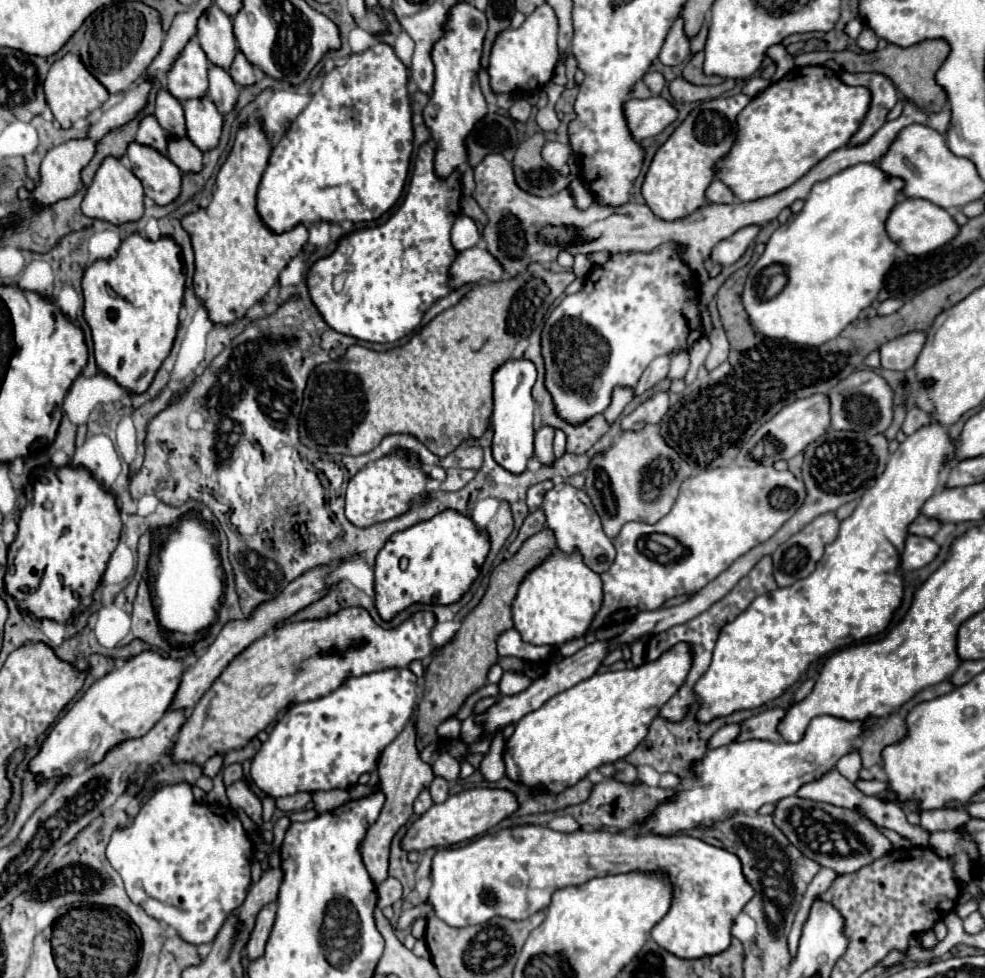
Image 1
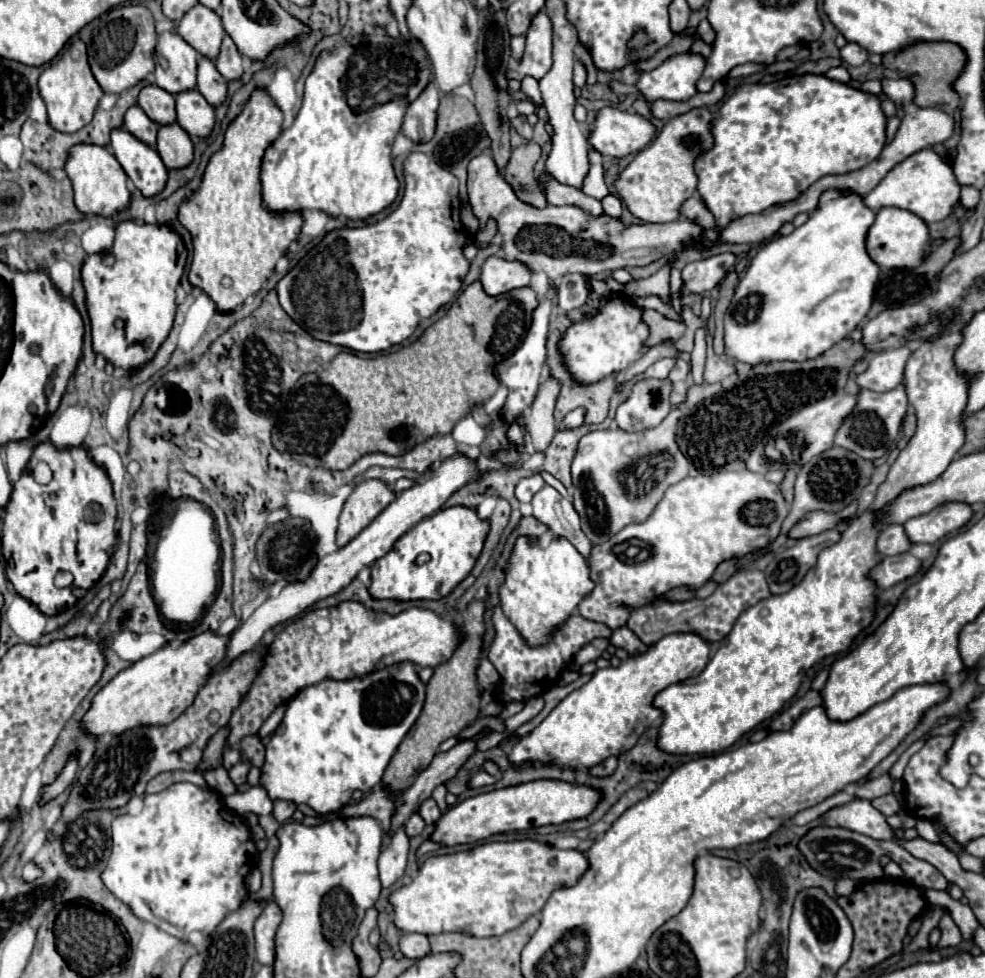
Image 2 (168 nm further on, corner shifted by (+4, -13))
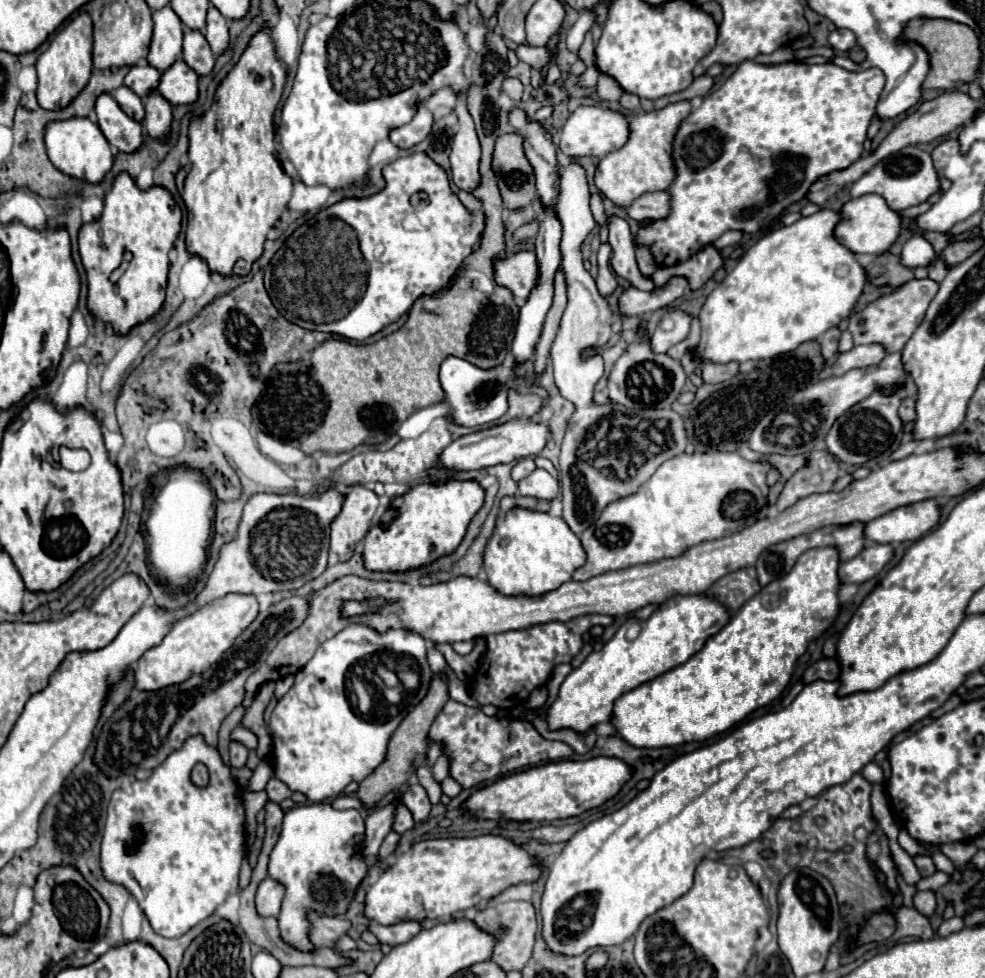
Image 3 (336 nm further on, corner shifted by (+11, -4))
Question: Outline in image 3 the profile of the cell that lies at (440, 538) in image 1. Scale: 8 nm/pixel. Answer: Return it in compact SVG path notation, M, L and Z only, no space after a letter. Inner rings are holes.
M428 480L420 482L412 488L408 488L404 494L396 494L390 500L390 508L396 510L396 516L390 524L372 524L364 538L364 564L368 570L386 570L386 572L398 572L406 568L416 568L420 564L428 564L432 560L438 560L450 552L456 550L456 546L462 542L466 528L472 520L472 516L480 510L484 504L484 488L476 480Z

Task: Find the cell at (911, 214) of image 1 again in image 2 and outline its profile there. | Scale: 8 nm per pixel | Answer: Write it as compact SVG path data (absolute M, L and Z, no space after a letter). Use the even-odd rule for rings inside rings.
M895 207L881 209L867 233L867 253L877 265L891 267L891 269L919 267L927 257L929 243L931 243L931 237L929 237L927 223L921 217L915 217L915 213L905 209L895 209Z

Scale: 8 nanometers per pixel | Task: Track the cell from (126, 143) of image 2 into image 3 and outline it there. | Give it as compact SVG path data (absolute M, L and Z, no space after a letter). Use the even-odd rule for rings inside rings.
M100 94L100 96L96 98L94 110L96 110L96 114L98 114L98 126L100 126L100 130L104 132L104 136L108 138L108 142L110 142L112 146L118 146L120 152L134 152L134 150L140 148L140 144L142 144L142 128L140 128L140 124L138 124L136 120L128 118L128 116L122 112L122 108L120 108L118 102L112 98L112 94Z

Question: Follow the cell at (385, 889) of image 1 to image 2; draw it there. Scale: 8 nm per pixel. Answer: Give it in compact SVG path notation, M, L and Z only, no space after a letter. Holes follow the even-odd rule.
M399 827L379 857L379 877L383 889L389 889L403 875L407 863L407 851L409 851L409 839L405 827Z

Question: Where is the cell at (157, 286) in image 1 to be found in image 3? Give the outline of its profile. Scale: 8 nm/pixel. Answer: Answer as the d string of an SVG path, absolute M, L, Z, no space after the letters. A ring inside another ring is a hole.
M120 172L104 196L100 218L82 224L78 244L88 276L88 310L96 318L112 322L118 334L126 334L132 326L152 318L160 310L166 296L168 252L176 242L180 222L182 210L168 188L152 186L140 190L128 172ZM124 250L130 250L134 258L120 280L112 282L110 274L120 266Z

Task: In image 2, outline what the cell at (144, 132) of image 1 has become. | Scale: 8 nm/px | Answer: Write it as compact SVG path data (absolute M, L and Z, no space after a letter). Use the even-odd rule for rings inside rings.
M131 107L131 109L125 113L123 127L125 127L133 137L137 137L139 141L155 147L159 125L153 123L153 121L143 113L141 107Z

